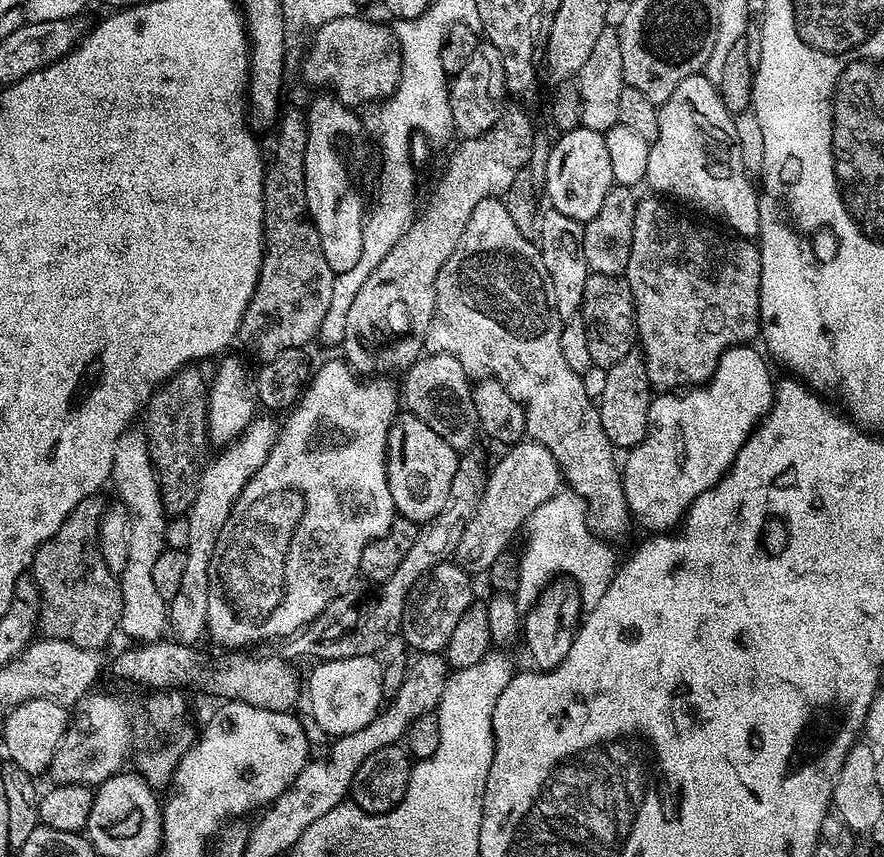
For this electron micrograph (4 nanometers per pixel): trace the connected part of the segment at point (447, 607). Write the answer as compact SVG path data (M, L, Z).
M445 562L434 566L408 592L402 614L400 636L417 653L443 653L450 636L462 614L474 603L472 597L473 577L455 562Z

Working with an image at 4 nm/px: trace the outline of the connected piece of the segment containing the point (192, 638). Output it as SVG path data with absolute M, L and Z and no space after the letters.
M268 414L254 419L241 433L239 439L228 444L220 452L221 456L217 460L215 457L205 467L198 486L198 494L186 513L188 522L186 571L182 574L182 590L178 590L178 594L174 594L174 598L167 605L167 627L171 635L185 646L196 646L200 639L205 639L208 626L206 622L208 571L212 561L212 551L216 545L216 536L220 533L220 527L224 525L226 518L232 513L238 494L244 489L250 477L259 470L262 462L266 462L274 446L278 435L278 424L271 419L275 420Z

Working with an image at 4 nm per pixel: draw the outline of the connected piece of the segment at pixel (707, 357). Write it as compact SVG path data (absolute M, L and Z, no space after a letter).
M652 198L652 199L656 200L641 199L635 206L634 238L631 239L630 259L627 263L627 270L624 273L624 277L631 288L632 301L635 302L637 341L641 356L643 356L644 358L644 365L646 366L647 370L648 383L653 387L653 389L656 389L657 391L660 392L665 392L665 391L675 391L681 388L699 386L705 383L708 379L711 378L712 371L714 371L714 369L716 368L716 363L720 361L720 359L722 358L722 354L728 348L736 348L740 344L751 345L753 343L752 339L754 339L755 336L758 336L758 333L761 331L762 328L760 322L760 271L762 270L762 262L760 261L760 249L759 247L757 247L755 243L753 243L751 239L742 236L737 236L735 234L729 234L727 231L724 231L725 233L719 232L718 229L707 228L707 226L704 224L695 224L695 222L692 221L690 217L683 216L683 214L680 212L675 212L675 210L672 209L671 206L668 204L663 204L663 202L668 203L665 202L663 199L660 198Z

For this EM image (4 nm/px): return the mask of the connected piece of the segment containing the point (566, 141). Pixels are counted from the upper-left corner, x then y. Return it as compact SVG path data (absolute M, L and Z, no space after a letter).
M577 127L561 131L554 140L546 162L546 174L542 181L548 204L568 218L587 222L602 210L606 194L614 186L610 170L610 154L606 151L603 132Z

